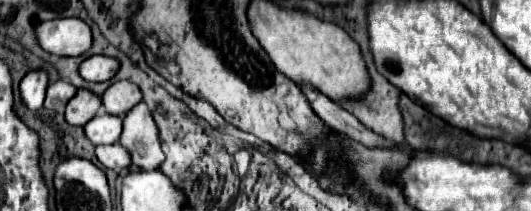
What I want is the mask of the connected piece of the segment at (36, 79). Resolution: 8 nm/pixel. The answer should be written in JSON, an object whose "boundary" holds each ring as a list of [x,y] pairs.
{"boundary":[[[32,70],[20,82],[20,94],[24,104],[30,110],[40,110],[44,104],[44,94],[48,86],[48,72],[46,70]]]}

